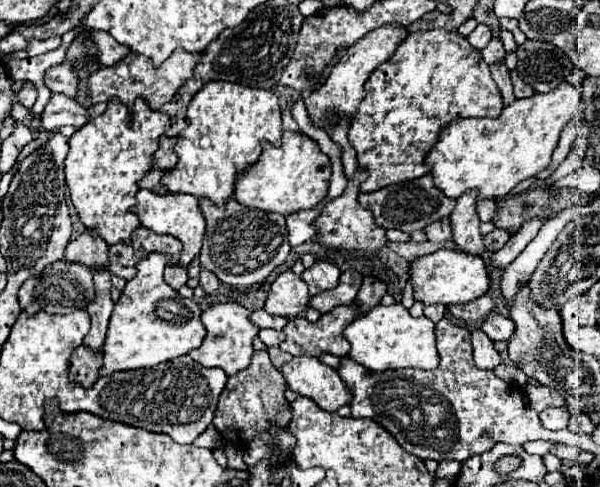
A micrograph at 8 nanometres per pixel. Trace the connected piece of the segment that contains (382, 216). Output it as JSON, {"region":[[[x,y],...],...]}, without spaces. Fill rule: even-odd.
{"region":[[[423,175],[419,179],[413,181],[405,181],[399,185],[389,185],[383,187],[375,193],[361,193],[359,195],[359,203],[369,209],[375,217],[375,223],[383,229],[399,229],[399,231],[417,231],[427,227],[429,223],[435,223],[443,217],[447,217],[451,213],[451,209],[455,207],[455,199],[445,197],[435,185],[431,175]]]}

